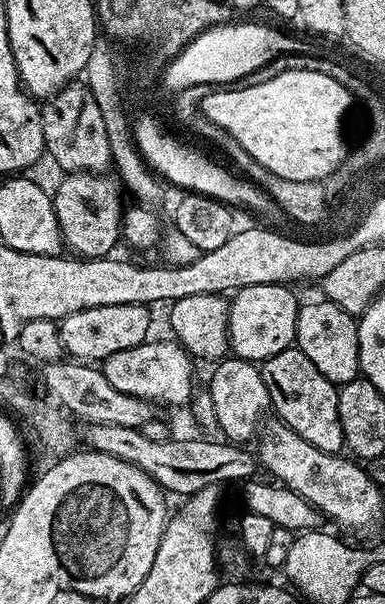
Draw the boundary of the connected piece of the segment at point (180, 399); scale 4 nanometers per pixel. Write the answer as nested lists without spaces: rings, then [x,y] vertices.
[[[146,340],[145,344],[137,345],[127,351],[119,351],[103,362],[103,372],[107,383],[115,387],[115,391],[123,391],[123,395],[135,395],[146,399],[162,397],[173,405],[188,406],[193,400],[194,358],[176,340],[153,341]]]

